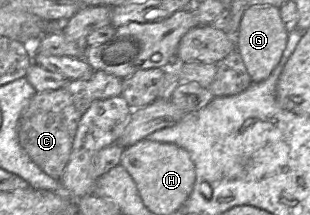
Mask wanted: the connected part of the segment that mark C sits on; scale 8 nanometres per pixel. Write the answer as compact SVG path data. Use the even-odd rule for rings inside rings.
M93 71L85 79L69 80L63 87L56 90L37 92L30 100L28 106L23 110L18 121L18 139L20 145L33 162L45 173L54 179L60 179L69 160L78 123L83 114L93 101L119 96L121 93L122 79L104 71Z

